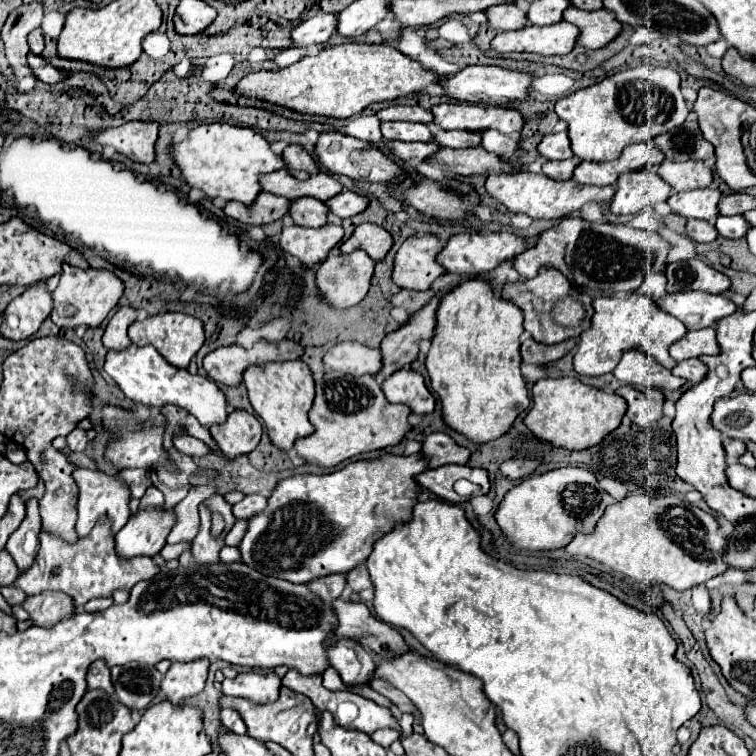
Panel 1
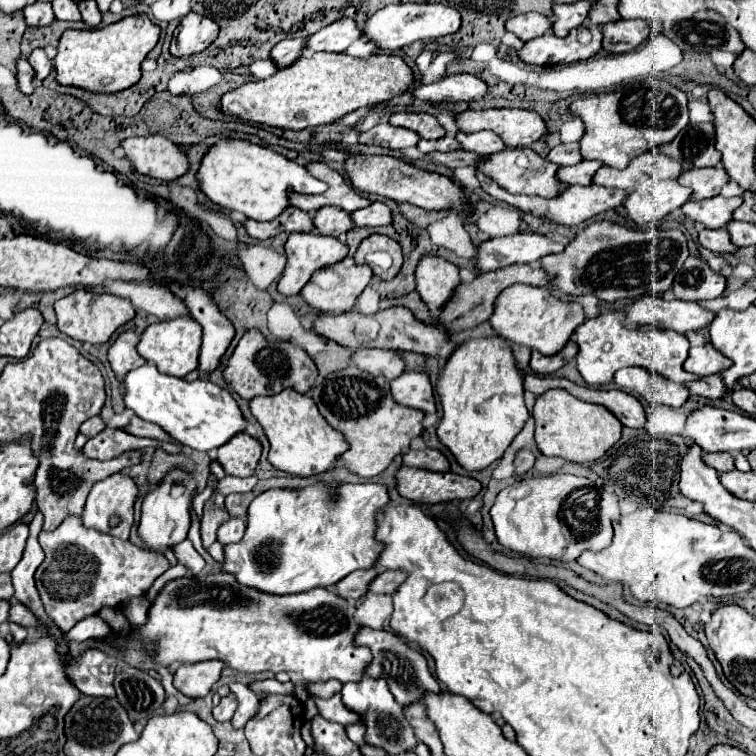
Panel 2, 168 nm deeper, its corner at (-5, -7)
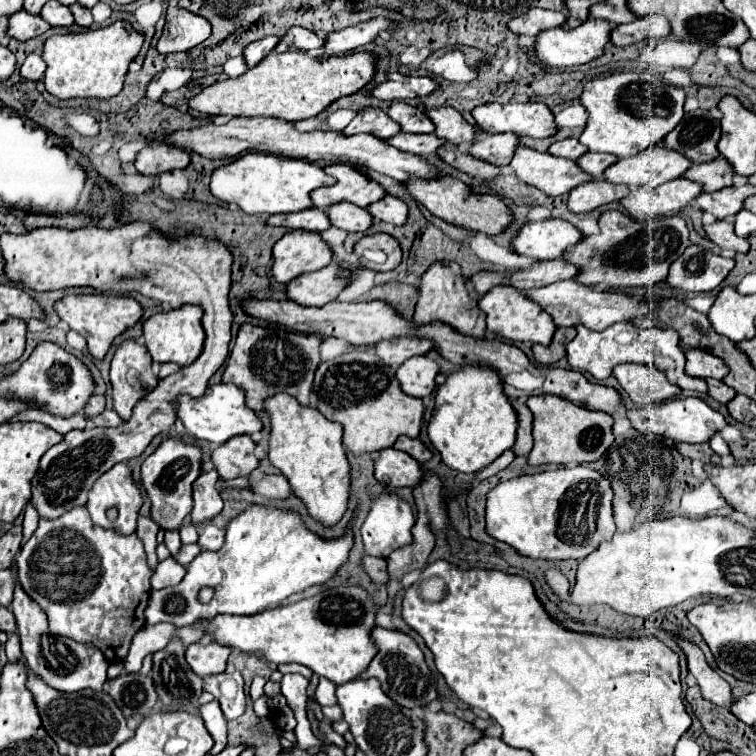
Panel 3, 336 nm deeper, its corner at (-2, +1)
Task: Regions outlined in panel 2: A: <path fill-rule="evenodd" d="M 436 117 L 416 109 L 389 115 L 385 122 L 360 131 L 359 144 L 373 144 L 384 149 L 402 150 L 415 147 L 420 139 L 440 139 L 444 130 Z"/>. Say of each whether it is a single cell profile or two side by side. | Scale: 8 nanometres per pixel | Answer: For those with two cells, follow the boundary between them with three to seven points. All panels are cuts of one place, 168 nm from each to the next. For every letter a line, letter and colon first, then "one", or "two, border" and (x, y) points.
A: two, border (388, 120), (393, 125), (411, 129), (420, 138)

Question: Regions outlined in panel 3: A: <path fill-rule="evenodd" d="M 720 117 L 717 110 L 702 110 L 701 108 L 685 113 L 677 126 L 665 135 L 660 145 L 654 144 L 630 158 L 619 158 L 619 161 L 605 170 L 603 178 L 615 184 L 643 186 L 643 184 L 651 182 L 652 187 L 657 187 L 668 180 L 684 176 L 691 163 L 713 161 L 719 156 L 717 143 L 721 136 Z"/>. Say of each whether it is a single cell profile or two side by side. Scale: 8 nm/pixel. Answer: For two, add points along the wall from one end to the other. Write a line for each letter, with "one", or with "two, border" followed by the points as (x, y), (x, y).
A: two, border (661, 144), (674, 149), (692, 162)

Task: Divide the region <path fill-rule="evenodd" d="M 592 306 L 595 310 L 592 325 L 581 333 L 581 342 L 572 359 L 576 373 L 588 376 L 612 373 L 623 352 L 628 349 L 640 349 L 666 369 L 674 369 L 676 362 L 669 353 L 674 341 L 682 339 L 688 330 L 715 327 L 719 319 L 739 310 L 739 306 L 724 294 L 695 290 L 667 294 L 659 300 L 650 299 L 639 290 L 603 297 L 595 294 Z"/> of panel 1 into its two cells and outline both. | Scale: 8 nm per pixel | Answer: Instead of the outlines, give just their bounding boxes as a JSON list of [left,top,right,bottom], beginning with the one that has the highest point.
[[572,290,688,376],[656,291,739,330]]

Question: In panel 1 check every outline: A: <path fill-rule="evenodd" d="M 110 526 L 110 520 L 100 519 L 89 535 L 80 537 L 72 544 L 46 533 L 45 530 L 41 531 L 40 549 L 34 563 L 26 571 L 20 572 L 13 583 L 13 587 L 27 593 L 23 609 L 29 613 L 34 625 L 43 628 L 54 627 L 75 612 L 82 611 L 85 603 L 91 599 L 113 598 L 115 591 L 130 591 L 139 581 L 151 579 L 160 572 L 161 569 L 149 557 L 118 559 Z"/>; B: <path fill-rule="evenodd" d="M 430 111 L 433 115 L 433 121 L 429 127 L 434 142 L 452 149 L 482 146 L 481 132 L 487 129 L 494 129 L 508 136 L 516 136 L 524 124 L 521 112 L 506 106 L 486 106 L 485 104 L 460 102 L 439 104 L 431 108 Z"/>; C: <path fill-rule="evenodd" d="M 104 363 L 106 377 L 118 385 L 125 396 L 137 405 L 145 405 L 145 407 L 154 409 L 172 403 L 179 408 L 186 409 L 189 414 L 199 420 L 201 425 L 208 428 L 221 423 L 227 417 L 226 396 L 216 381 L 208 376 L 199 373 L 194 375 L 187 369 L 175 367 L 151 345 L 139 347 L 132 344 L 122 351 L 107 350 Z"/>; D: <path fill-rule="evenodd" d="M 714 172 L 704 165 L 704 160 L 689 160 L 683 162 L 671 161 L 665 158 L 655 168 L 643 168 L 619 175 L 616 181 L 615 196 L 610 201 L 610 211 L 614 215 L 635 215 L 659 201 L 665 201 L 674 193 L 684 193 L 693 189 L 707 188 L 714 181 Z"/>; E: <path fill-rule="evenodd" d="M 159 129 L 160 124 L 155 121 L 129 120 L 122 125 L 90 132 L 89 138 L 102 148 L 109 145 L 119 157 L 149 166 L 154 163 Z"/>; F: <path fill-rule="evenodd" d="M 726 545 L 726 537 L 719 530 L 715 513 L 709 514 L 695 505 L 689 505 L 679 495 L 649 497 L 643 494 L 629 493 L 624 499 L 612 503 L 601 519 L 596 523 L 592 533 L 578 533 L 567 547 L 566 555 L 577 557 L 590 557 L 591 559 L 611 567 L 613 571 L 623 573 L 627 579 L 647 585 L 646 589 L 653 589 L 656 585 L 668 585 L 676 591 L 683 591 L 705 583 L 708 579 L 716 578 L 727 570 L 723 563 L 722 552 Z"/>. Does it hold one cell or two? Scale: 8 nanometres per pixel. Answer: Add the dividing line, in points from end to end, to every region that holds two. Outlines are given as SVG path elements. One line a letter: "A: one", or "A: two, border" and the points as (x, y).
A: two, border (28, 596), (45, 590), (61, 590), (74, 601), (77, 610)
B: two, border (432, 123), (434, 122), (443, 129), (463, 129), (480, 132)
C: one
D: two, border (654, 168), (670, 186), (672, 193)
E: one
F: one

